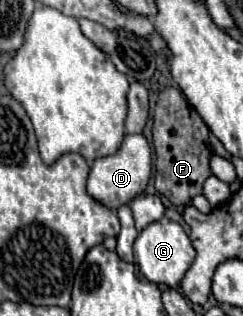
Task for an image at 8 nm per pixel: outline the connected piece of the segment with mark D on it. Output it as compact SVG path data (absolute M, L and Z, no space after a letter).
M125 135L123 145L115 155L93 161L87 179L87 193L105 207L109 207L111 211L117 211L117 207L127 205L131 199L135 199L147 189L149 177L151 177L151 147L147 139L143 135Z

